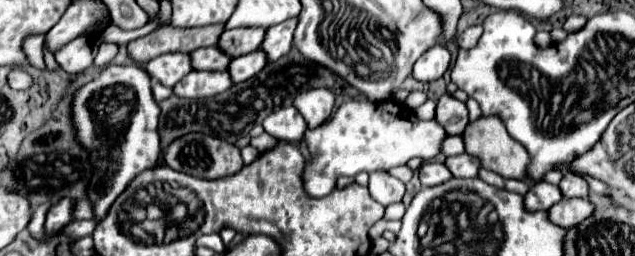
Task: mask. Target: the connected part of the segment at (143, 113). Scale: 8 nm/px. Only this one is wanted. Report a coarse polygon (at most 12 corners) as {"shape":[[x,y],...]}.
{"shape":[[136,64],[76,92],[96,220],[158,164],[160,108]]}

